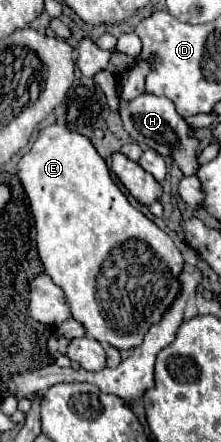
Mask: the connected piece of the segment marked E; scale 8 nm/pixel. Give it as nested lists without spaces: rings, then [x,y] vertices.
[[[49,125],[39,133],[31,151],[19,161],[17,175],[25,187],[35,219],[39,259],[45,265],[45,273],[63,289],[73,319],[85,327],[91,339],[109,343],[119,351],[141,345],[149,327],[161,321],[181,293],[179,275],[183,273],[185,261],[173,239],[129,205],[89,139],[63,125]]]

